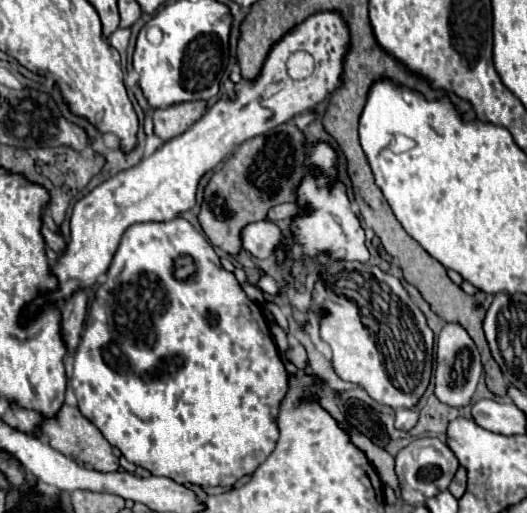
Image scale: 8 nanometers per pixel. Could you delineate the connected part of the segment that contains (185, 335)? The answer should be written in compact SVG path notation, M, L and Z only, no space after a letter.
M176 217L174 221L164 223L138 223L126 229L122 237L122 245L118 245L118 253L106 273L106 283L102 283L96 291L96 299L90 307L88 325L84 329L82 341L76 349L74 369L70 377L70 385L78 399L78 409L82 415L92 421L106 441L112 447L118 447L122 455L152 475L170 477L178 483L192 483L192 485L234 485L244 475L252 475L256 467L266 461L266 457L274 451L278 441L278 409L288 393L288 373L284 363L278 357L278 347L272 341L270 327L264 319L264 313L258 303L250 301L242 291L240 283L236 281L234 273L228 273L222 265L218 255L214 253L212 245L202 237L186 219Z

